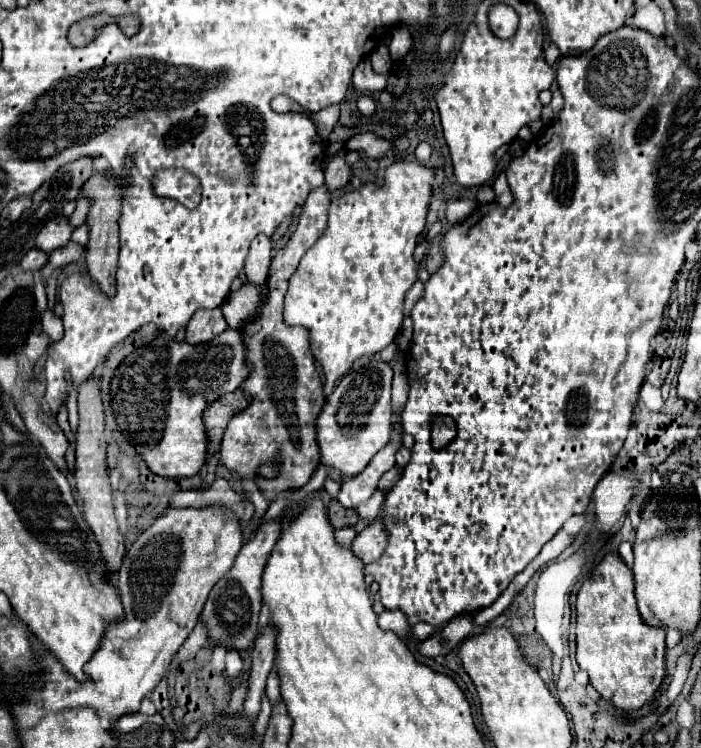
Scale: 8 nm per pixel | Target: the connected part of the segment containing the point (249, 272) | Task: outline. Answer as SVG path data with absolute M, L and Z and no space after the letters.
M257 235L249 247L249 255L245 259L245 275L253 285L261 285L267 279L267 271L271 265L273 243L267 235Z

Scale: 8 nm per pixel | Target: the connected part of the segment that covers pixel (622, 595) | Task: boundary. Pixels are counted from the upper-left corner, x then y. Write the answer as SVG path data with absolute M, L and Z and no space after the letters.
M609 553L577 593L577 663L579 669L587 671L589 683L597 689L601 699L611 701L611 705L623 713L647 707L665 677L665 631L645 625L639 617L633 593L633 573L617 553Z

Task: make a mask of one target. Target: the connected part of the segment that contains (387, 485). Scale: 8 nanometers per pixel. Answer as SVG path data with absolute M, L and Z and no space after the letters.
M393 467L391 471L387 471L387 473L379 479L379 489L381 489L381 491L389 491L389 489L399 481L399 477L401 477L401 469L399 469L399 467Z

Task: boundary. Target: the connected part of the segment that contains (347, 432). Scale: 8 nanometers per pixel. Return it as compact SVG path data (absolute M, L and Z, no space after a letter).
M375 355L369 361L369 365L361 369L353 369L339 381L335 391L327 397L323 411L319 413L319 421L317 421L317 443L321 449L323 465L335 467L347 477L359 475L369 465L371 457L389 443L389 437L391 437L391 379L393 379L393 369L389 367L389 363L381 361Z

